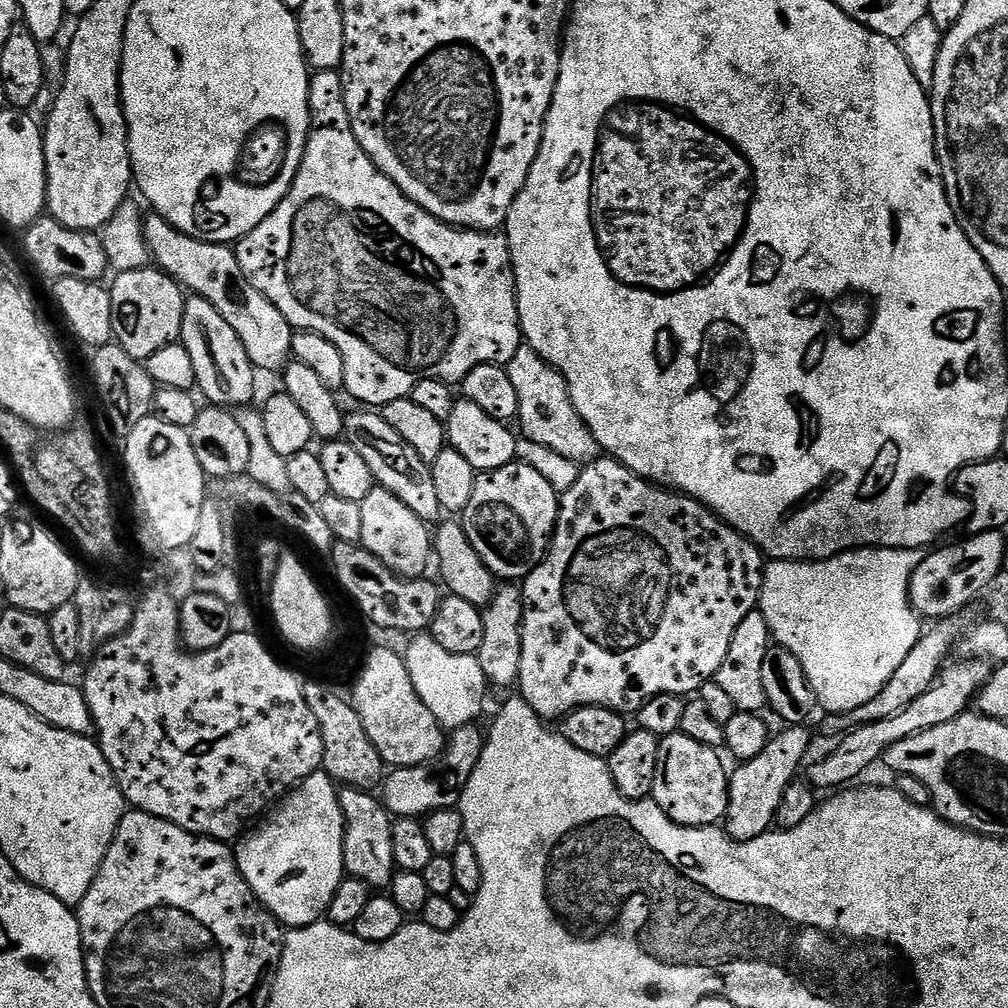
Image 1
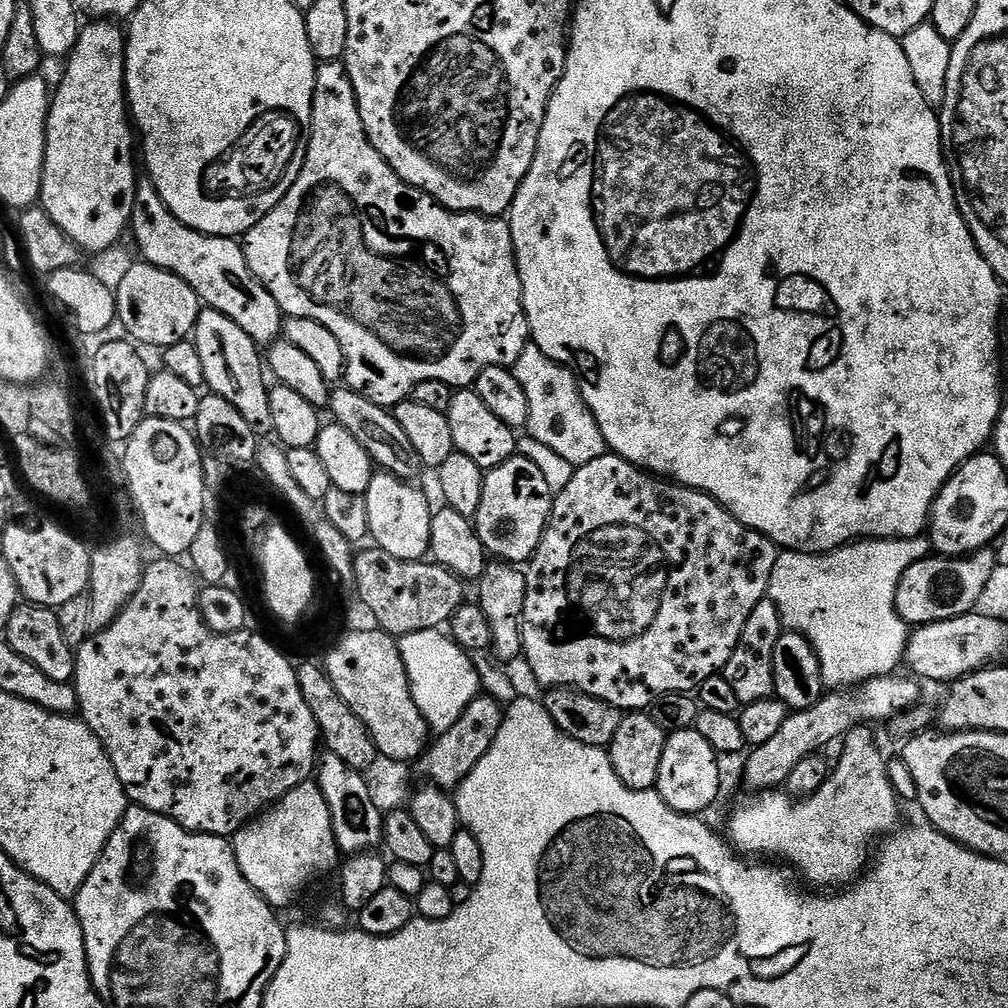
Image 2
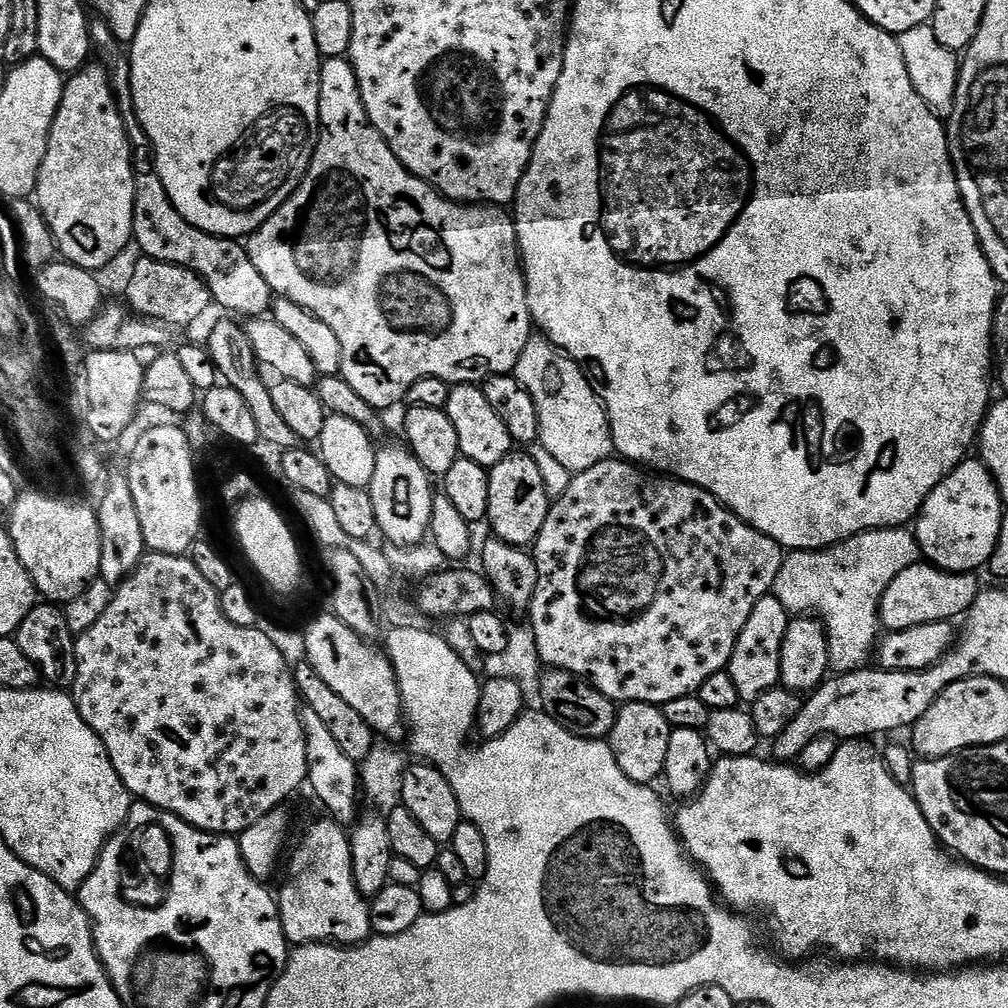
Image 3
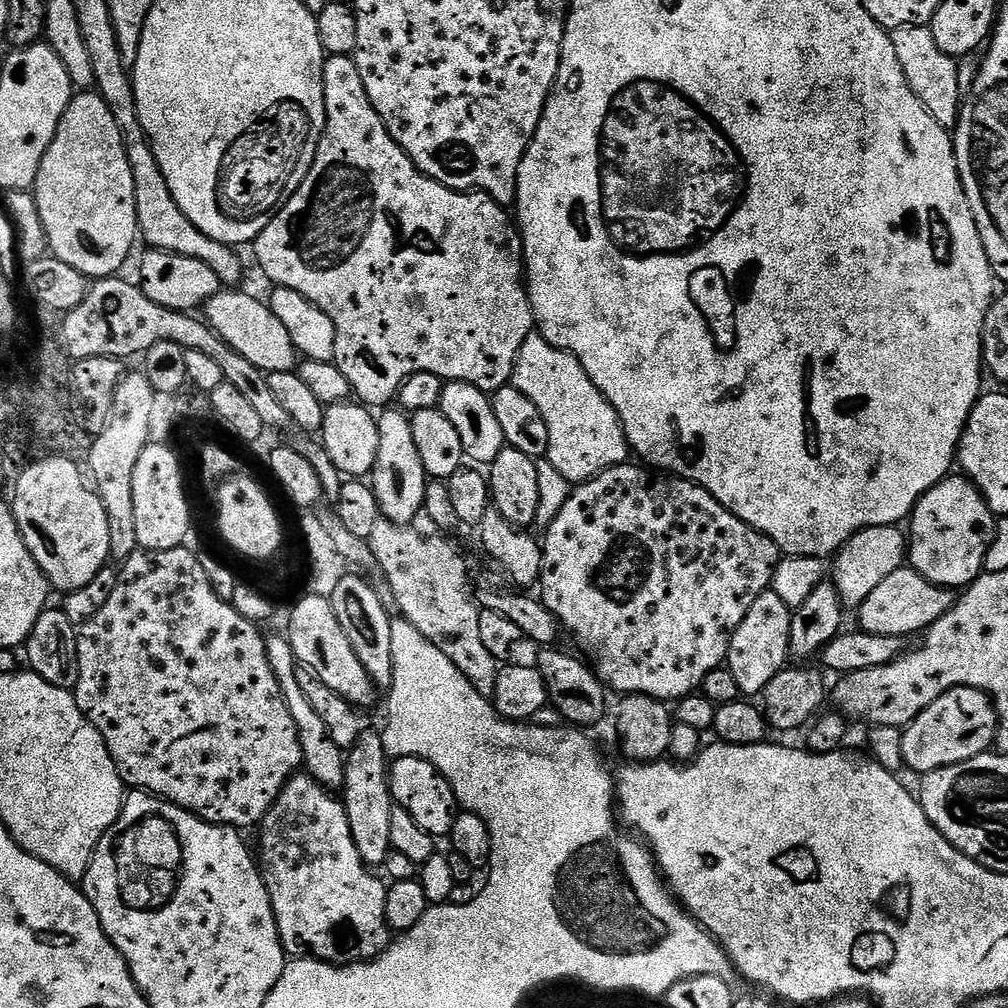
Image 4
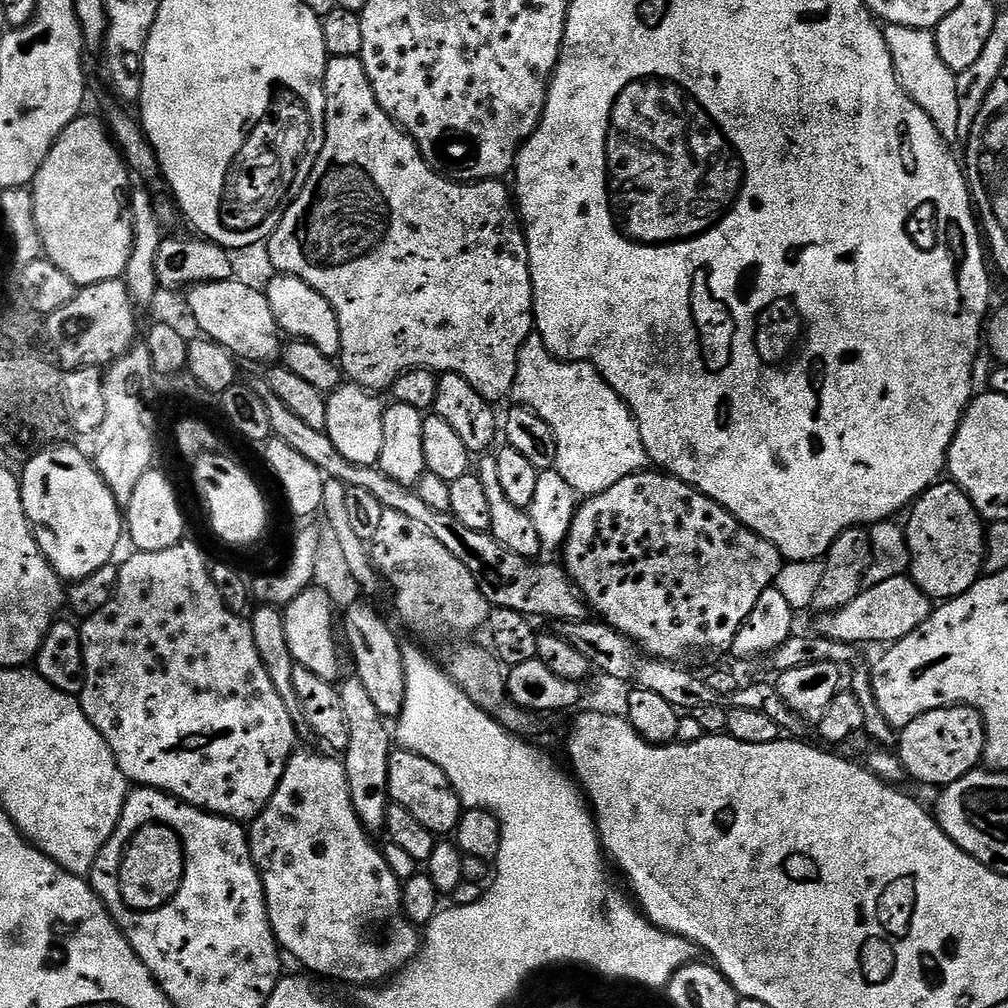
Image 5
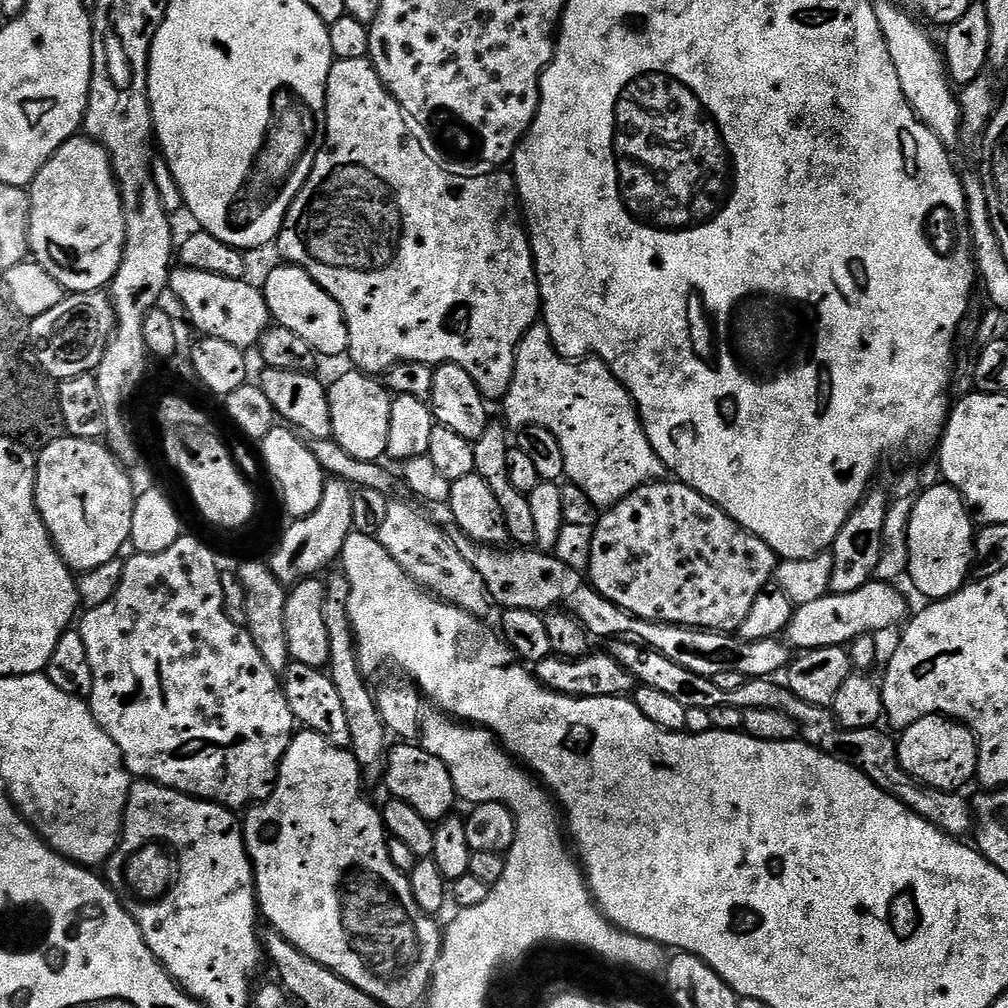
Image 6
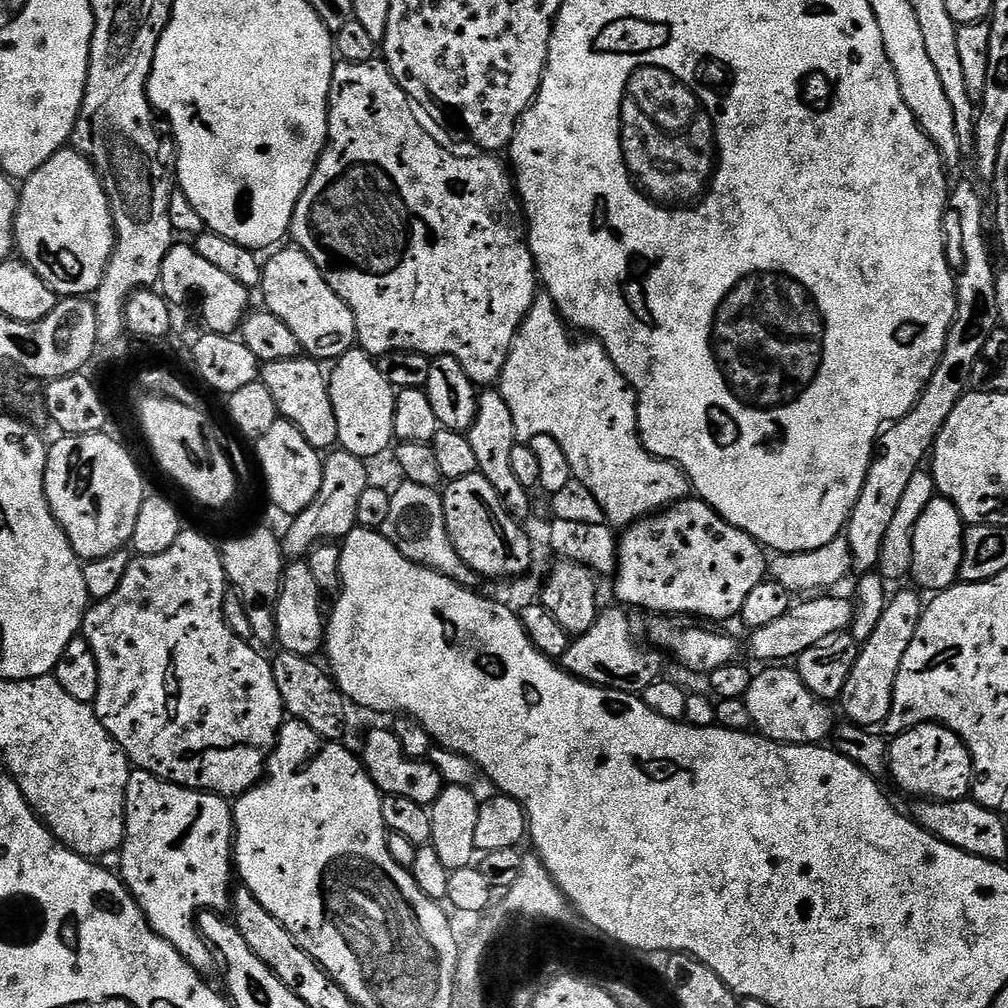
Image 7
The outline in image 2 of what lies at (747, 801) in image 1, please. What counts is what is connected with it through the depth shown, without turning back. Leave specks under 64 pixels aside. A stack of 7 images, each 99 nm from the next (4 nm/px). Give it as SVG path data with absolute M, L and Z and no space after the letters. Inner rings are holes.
M893 674L866 680L851 690L832 690L821 696L820 701L801 712L792 712L786 722L782 722L782 730L770 738L770 742L762 742L762 746L752 748L747 753L748 761L744 764L744 780L752 790L776 790L787 785L790 770L802 762L802 758L824 750L831 740L839 741L857 726L875 725L875 720L887 722L897 712L905 712L907 708L917 707L921 703L921 685L907 675Z

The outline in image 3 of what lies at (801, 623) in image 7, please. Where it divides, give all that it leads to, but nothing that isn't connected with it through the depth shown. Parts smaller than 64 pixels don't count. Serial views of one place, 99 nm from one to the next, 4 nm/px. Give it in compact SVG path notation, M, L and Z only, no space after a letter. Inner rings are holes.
M917 562L902 570L902 574L886 586L880 599L881 625L888 632L897 632L926 622L955 621L955 616L960 618L967 613L982 591L982 585L975 578L971 572L945 572L929 562Z

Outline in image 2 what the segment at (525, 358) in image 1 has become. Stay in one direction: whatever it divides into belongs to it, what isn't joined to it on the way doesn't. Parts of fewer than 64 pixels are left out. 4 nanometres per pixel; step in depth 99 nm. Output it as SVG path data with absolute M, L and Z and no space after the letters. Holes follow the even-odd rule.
M529 342L522 354L518 354L514 371L518 382L522 382L522 390L526 392L526 406L529 407L527 435L554 450L559 457L566 458L575 469L605 455L602 430L594 414L586 406L576 385L576 378L569 368L554 362L546 354L542 354L537 344Z

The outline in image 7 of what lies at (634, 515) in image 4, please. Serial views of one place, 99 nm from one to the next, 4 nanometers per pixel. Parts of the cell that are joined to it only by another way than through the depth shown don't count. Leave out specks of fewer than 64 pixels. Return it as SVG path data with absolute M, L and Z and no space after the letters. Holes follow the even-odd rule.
M685 498L623 529L616 549L614 580L616 596L621 600L617 601L624 606L633 604L636 608L649 608L647 611L652 614L679 614L704 622L736 618L750 590L769 575L770 560L764 555L765 549L754 537L726 522L706 501Z

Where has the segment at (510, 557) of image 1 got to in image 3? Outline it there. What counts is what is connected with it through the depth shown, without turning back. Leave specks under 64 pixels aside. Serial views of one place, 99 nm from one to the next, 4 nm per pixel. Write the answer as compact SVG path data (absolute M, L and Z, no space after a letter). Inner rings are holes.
M513 451L502 462L498 462L498 466L494 466L489 471L490 506L486 524L487 527L492 527L491 535L495 539L524 548L535 545L538 534L546 522L550 497L546 486L543 485L534 458L519 451Z

